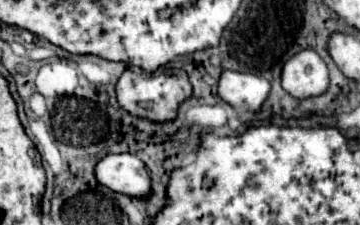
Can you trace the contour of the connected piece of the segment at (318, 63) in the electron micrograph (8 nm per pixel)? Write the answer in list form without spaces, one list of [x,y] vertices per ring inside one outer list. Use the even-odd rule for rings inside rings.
[[[303,49],[285,61],[281,83],[287,93],[293,93],[293,97],[321,95],[329,87],[327,65],[313,49]]]

